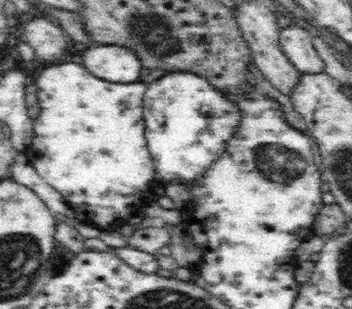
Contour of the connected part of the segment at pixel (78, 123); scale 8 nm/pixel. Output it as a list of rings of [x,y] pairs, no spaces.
[[[71,58],[65,64],[41,64],[35,72],[35,88],[41,112],[35,118],[35,136],[23,152],[37,174],[61,194],[71,210],[75,210],[75,218],[89,224],[93,222],[101,230],[107,230],[115,220],[143,212],[143,208],[155,200],[153,182],[157,178],[145,140],[143,106],[147,86],[141,82],[105,82],[87,72],[77,58]]]

